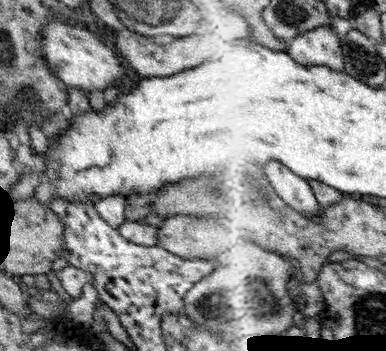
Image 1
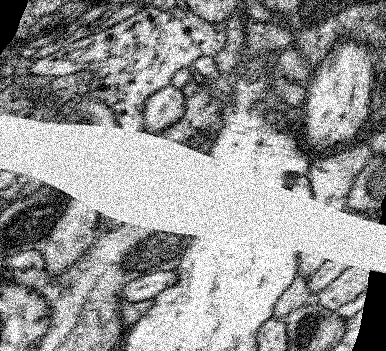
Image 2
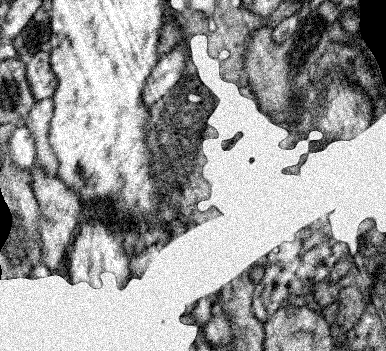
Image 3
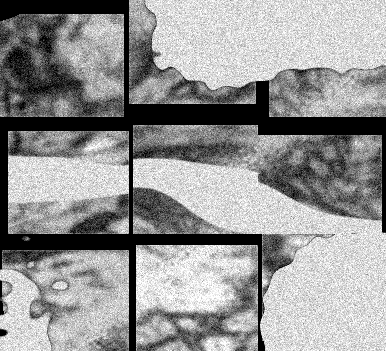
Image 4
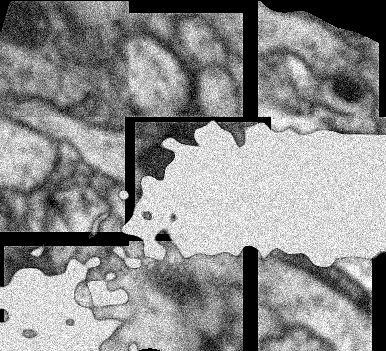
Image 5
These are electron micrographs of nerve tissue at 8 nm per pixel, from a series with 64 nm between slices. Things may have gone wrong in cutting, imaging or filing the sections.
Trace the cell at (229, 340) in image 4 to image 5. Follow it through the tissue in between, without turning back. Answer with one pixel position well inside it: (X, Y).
(310, 86)

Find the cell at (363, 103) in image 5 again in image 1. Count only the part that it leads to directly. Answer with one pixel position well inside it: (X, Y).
(295, 9)

